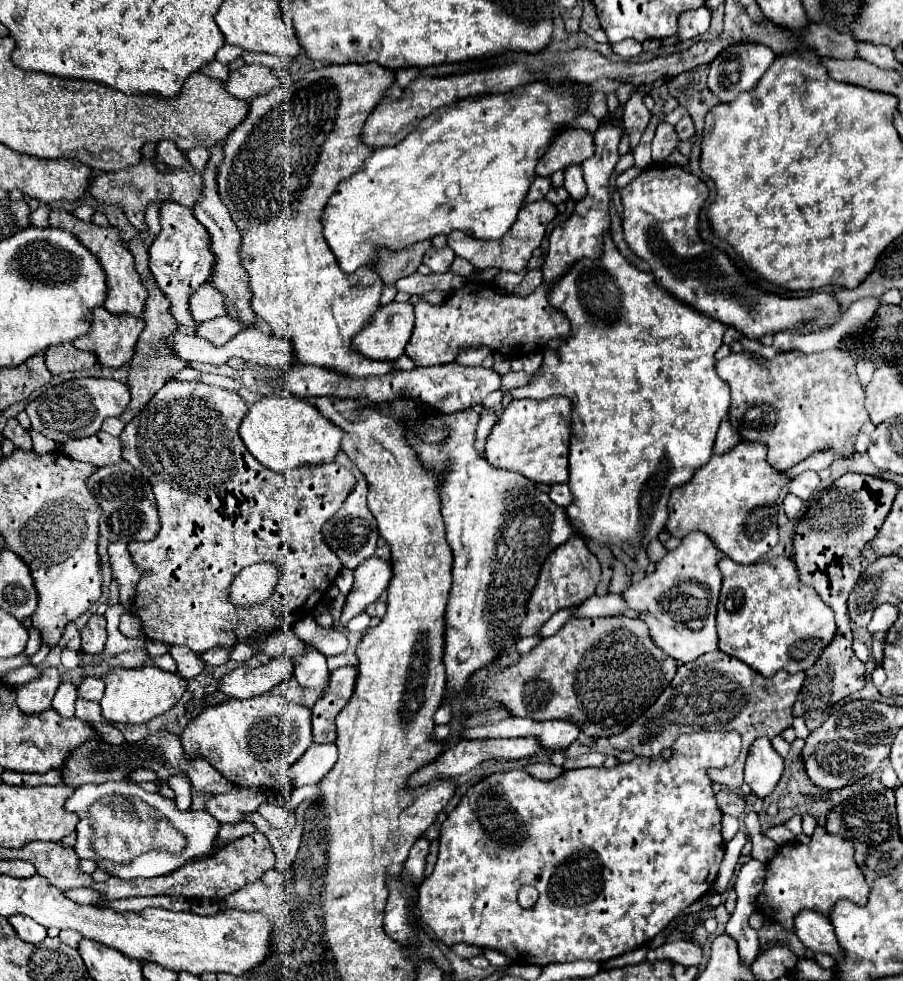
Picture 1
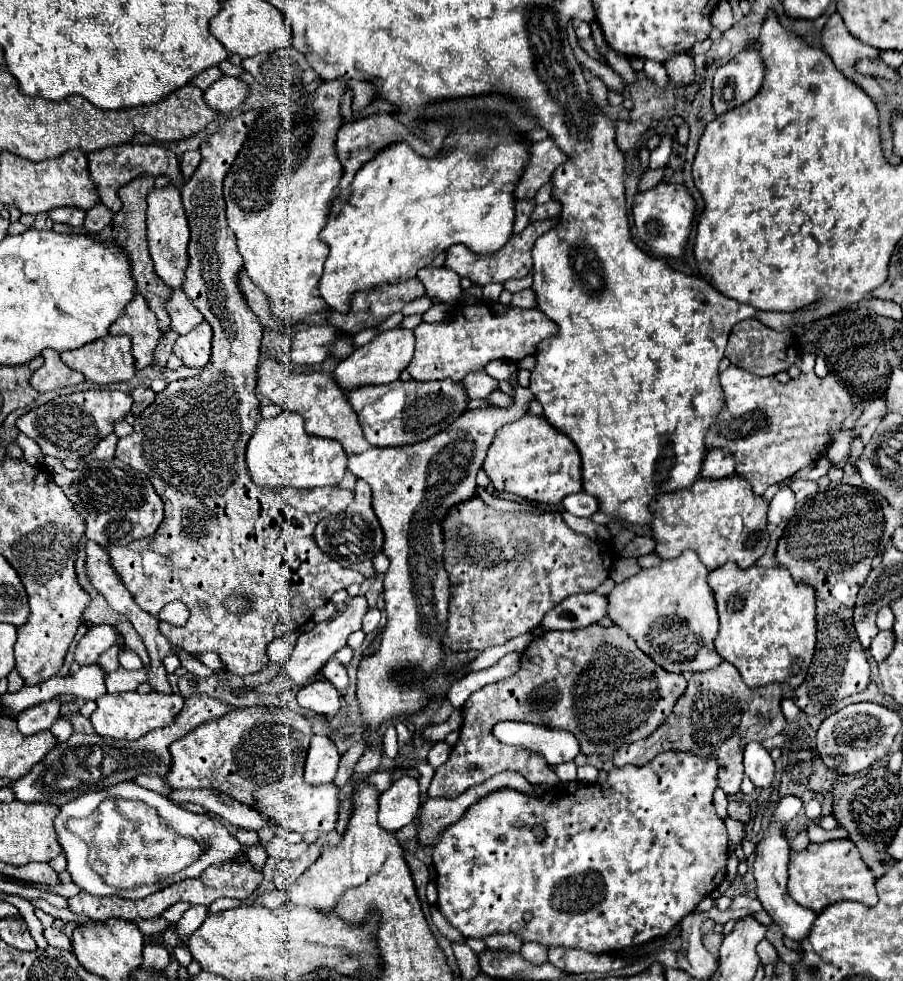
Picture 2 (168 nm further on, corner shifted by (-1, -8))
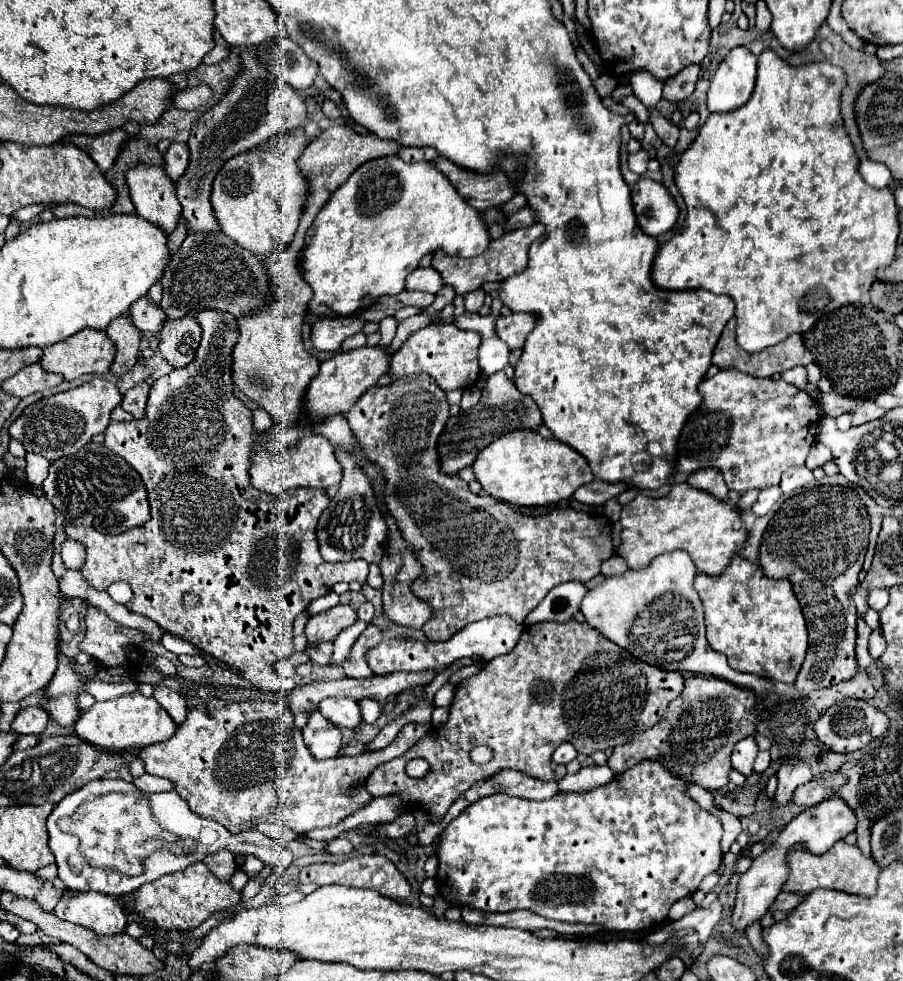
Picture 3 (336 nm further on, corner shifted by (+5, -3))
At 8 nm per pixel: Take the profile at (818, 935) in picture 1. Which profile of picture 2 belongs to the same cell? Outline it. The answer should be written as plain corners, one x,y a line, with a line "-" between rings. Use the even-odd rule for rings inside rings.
783,796
777,806
775,806
775,822
767,828
767,832
763,834
763,840
757,844
757,856
755,856
755,880
757,880
757,898
761,902
761,906
767,910
767,914
773,918
773,922
777,922
783,930
783,934
795,942
803,942
809,934
809,930
813,928
813,922
817,918
817,914
813,910
807,910
803,906
799,906
797,902
791,902
791,898
787,898
785,886
787,886
787,862
789,862
789,844
783,836
783,828
785,824
795,818
803,808
803,802
795,796

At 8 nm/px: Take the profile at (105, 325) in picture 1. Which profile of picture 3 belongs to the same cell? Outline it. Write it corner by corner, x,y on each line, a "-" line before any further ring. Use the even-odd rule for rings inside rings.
81,329
75,335
67,337
65,341
53,343
43,347
43,357
41,357
41,367
47,373
59,373
63,375
65,381
73,381
81,375
93,375
93,373
109,373
109,365
113,363
115,351
113,351
113,343
109,341
105,331
97,331
97,329

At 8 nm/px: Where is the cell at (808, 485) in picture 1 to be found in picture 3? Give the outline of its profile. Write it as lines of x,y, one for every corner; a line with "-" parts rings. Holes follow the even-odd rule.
805,465
791,467
781,477
781,491
783,493
791,493
791,491
795,491
799,487
805,487
811,481
813,481
813,473
811,473
809,467
805,467

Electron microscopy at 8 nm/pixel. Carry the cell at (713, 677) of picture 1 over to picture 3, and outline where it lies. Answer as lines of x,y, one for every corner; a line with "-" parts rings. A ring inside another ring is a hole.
691,677
685,681
683,693
667,707
663,719
655,727
633,737
629,743
613,749
607,765
615,775
621,775
643,759
649,759
651,747
655,751
655,759
661,761
675,777
715,791
729,783
733,745
753,733
755,697
749,689
741,689
725,679

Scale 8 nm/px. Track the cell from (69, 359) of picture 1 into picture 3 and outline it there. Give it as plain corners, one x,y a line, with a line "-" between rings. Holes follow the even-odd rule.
33,363
29,367
21,369
19,373
15,373
13,377
5,379
3,385
1,385
1,389
5,393
9,393
9,395
15,395
15,397
23,399
23,397
27,397
31,393
37,393
37,391
45,391
49,387
55,387
61,381
63,381
61,375
55,375
55,373
49,375
49,373
45,373
41,369
39,363

